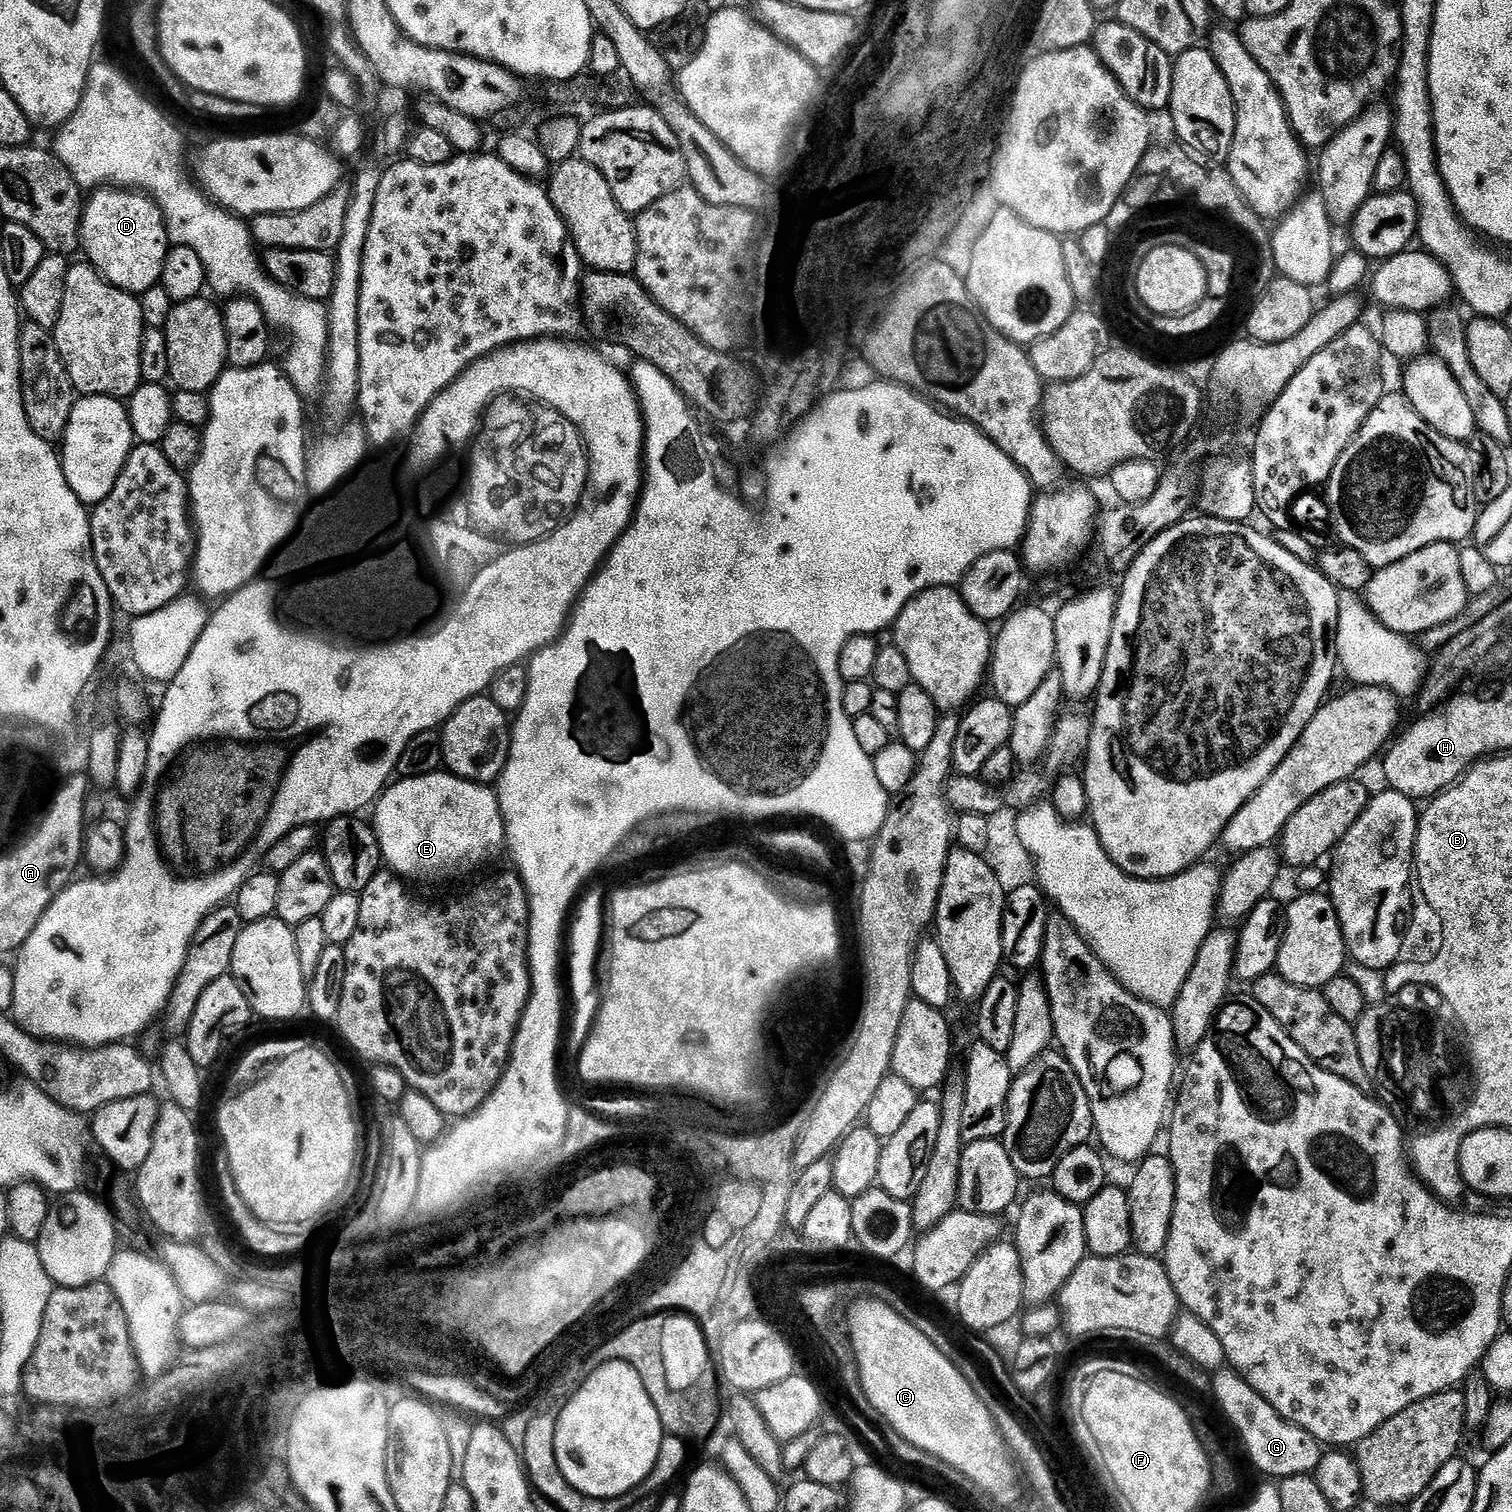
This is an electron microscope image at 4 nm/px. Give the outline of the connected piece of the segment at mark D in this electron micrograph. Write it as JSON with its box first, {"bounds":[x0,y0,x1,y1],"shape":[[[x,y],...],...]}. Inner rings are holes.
{"bounds":[80,188,170,294],"shape":[[[102,188],[87,197],[80,224],[80,243],[87,263],[115,288],[143,294],[160,284],[170,241],[162,210],[150,197],[135,190]]]}

